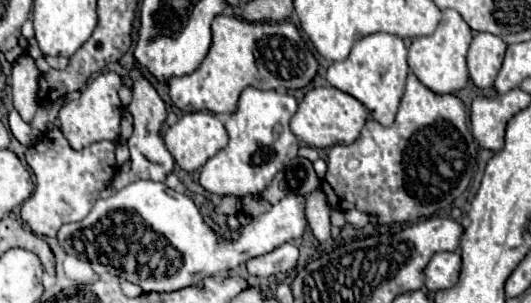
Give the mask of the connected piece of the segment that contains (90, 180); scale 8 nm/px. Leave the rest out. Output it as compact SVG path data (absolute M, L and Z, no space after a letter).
M54 127L36 145L26 151L26 163L36 177L36 189L22 203L22 221L40 237L56 237L58 229L72 221L82 221L98 199L112 195L112 177L118 171L114 161L114 143L102 141L82 151L74 151L62 131Z

